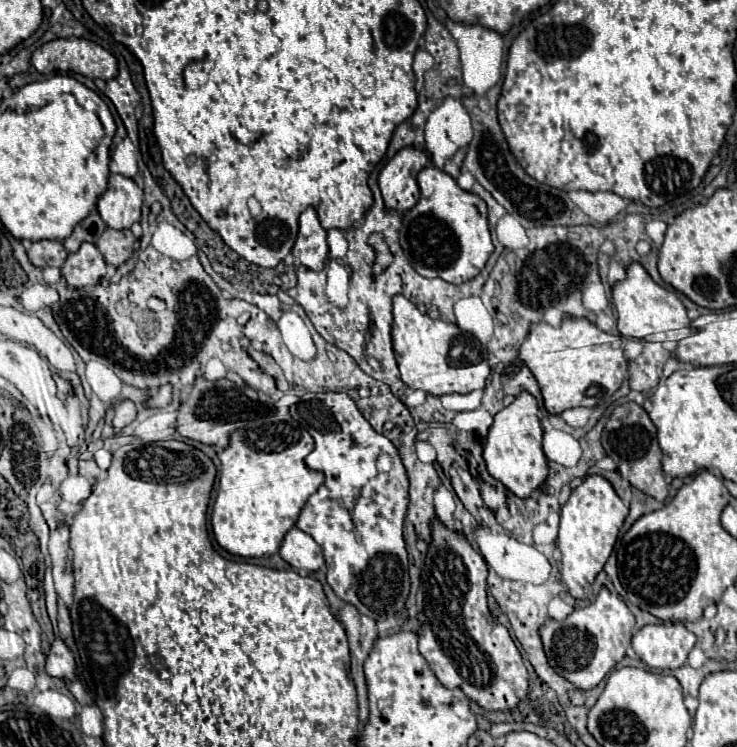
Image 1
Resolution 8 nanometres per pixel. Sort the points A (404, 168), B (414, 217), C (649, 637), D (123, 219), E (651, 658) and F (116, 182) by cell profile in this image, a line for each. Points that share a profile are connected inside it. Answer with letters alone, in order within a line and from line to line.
A
B
C E
D F

